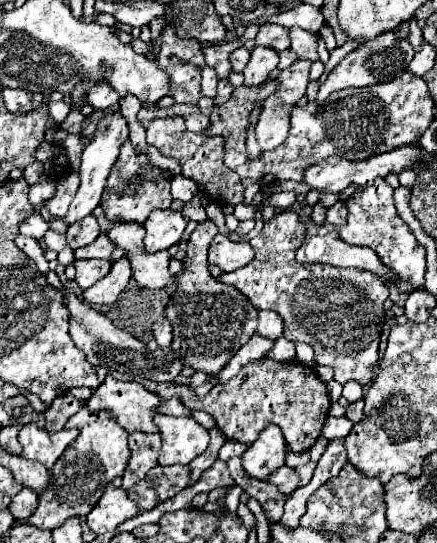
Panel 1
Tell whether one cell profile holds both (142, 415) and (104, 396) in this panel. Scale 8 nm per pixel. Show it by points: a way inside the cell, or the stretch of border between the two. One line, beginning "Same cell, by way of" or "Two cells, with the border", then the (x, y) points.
Same cell, by way of (124, 402)

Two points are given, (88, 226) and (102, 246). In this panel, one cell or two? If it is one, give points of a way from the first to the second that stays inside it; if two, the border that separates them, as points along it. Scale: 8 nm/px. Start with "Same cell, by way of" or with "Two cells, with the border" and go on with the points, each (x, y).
Two cells, with the border (74, 250), (76, 250), (76, 248), (81, 248), (87, 246), (88, 244), (91, 244), (101, 233)

